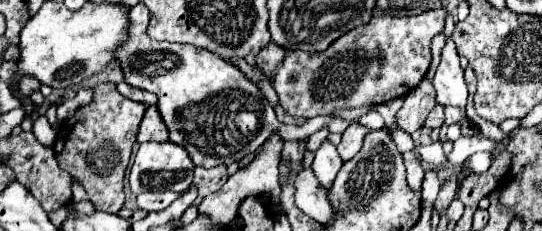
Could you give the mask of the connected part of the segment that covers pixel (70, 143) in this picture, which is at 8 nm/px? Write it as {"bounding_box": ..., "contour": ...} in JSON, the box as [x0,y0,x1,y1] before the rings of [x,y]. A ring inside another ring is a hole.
{"bounding_box":[32,83,148,213],"contour":[[[100,83],[94,87],[92,103],[80,107],[74,113],[74,117],[62,121],[58,133],[44,115],[39,116],[33,123],[32,133],[45,147],[54,144],[60,167],[84,185],[90,201],[96,205],[96,211],[118,213],[120,207],[124,205],[124,191],[122,191],[124,169],[128,165],[138,125],[146,109],[148,107],[144,107],[142,103],[132,103],[132,99],[124,99],[116,91],[114,83]],[[102,145],[108,153],[102,153]]]}

